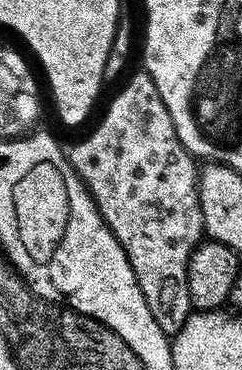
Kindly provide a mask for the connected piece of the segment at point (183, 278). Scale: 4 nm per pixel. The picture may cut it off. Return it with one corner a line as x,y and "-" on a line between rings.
144,72
131,74
128,75
129,83
110,100
101,123
68,151
69,163
84,180
107,228
111,228
115,240
119,240
128,256
135,280
147,300
147,308
151,308
151,316
155,316
155,324
172,336
183,328
191,313
187,268
189,257
205,234
197,187
199,162
179,140
167,104
163,104
163,96
159,96
159,88
155,88
151,76

